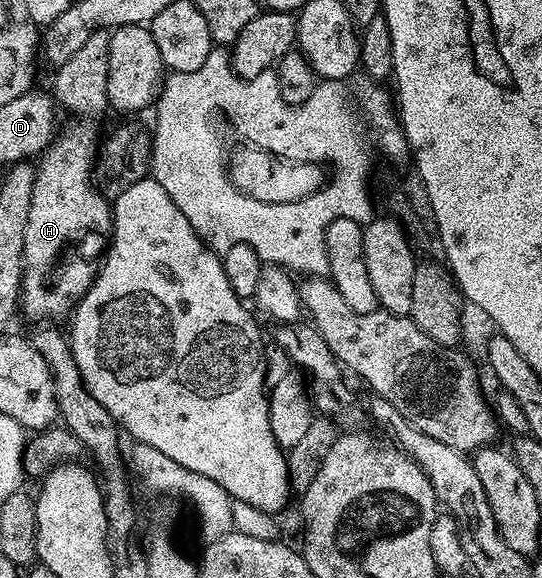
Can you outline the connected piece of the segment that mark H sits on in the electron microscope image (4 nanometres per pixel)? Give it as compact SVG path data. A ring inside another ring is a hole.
M100 29L99 31L95 31L91 35L91 39L87 39L87 43L83 43L83 47L79 47L79 51L75 51L75 55L71 55L71 59L67 59L67 63L63 63L62 65L56 66L55 73L57 73L57 78L53 81L53 89L52 92L55 94L55 101L58 106L62 110L65 109L69 113L74 113L75 116L81 117L78 119L78 121L73 121L70 123L69 126L66 127L65 130L62 128L60 132L54 136L53 140L50 141L49 146L45 149L45 152L40 154L39 157L39 164L37 165L37 174L35 175L35 183L33 184L33 190L31 191L31 215L27 215L27 231L25 232L25 238L23 239L23 255L25 256L25 271L21 274L21 300L19 302L20 308L23 310L25 309L25 313L29 317L34 317L35 320L37 320L37 323L45 323L48 322L50 319L57 319L53 317L65 317L68 318L70 314L72 314L76 304L78 301L80 301L82 295L89 290L91 287L91 283L93 282L94 277L97 275L97 270L99 268L99 262L102 260L103 254L109 244L109 239L113 231L113 211L110 205L110 202L107 200L104 193L101 192L100 189L97 188L95 184L95 162L97 160L97 154L99 152L99 137L97 141L97 125L95 122L92 121L89 117L101 117L105 113L105 109L108 110L110 108L109 100L107 99L107 59L111 56L111 39L109 38L110 30L108 29Z

